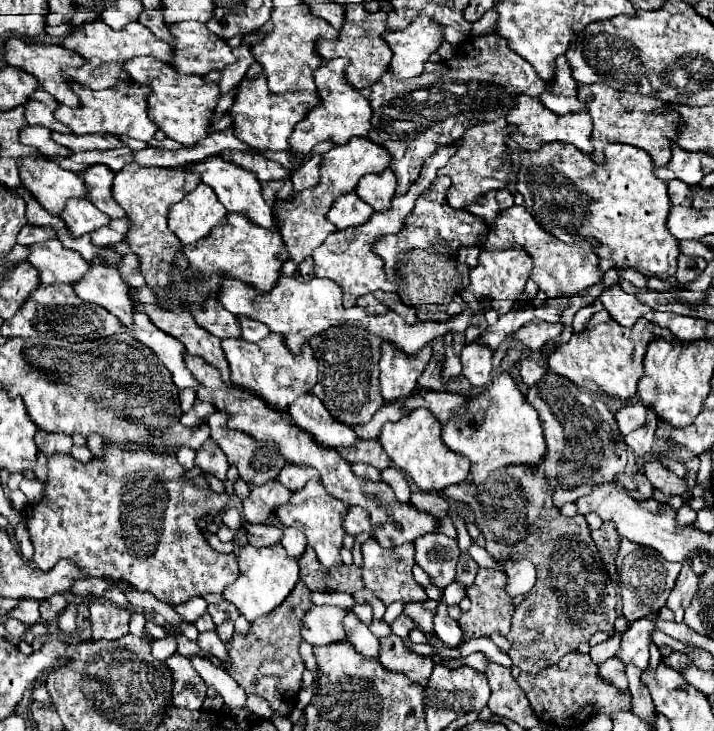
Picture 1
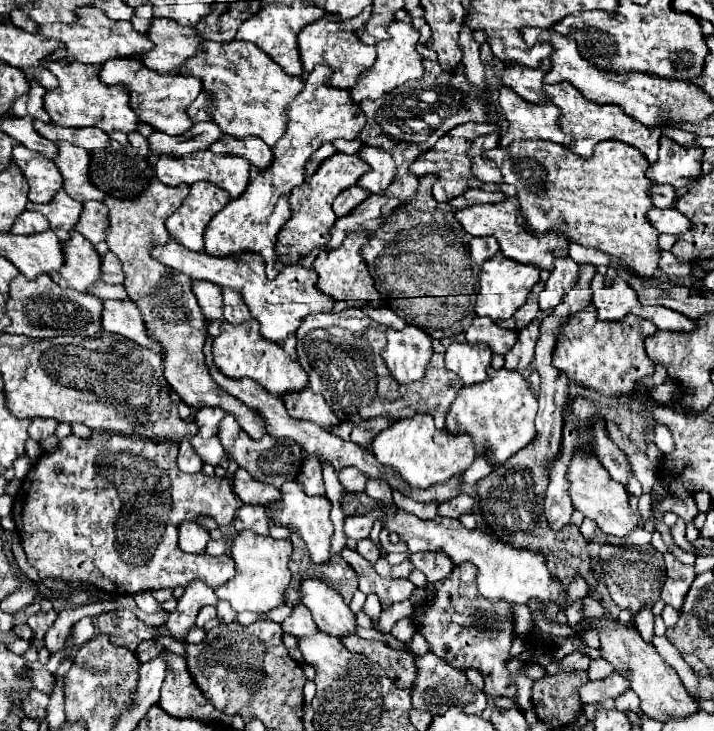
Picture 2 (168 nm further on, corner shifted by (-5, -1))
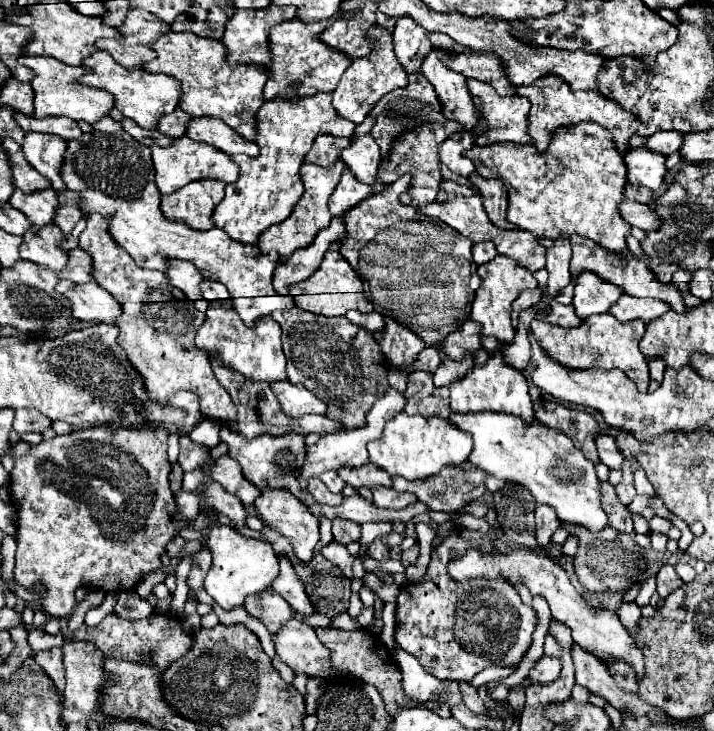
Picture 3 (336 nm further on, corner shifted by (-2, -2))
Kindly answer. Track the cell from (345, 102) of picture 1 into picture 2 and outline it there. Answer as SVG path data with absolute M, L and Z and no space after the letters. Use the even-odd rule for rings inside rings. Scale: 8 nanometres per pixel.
M316 65L314 71L306 77L304 89L294 97L290 107L286 107L286 119L288 119L286 135L282 135L282 139L272 149L272 153L274 153L272 165L266 171L258 171L256 167L252 167L250 169L250 183L248 183L246 191L238 199L230 199L226 203L226 207L222 207L222 211L218 211L218 215L214 215L214 219L208 225L206 235L204 235L204 251L206 253L210 253L210 255L236 255L236 253L242 253L242 251L254 251L254 253L260 253L264 257L264 261L266 261L266 275L270 279L274 279L278 275L278 271L274 269L274 261L280 259L276 255L276 251L274 251L276 235L282 229L282 225L290 219L288 197L290 197L292 189L304 181L304 165L306 165L308 157L324 141L334 141L338 137L342 137L342 139L356 139L356 137L360 137L360 133L362 133L362 129L366 125L366 117L364 117L362 109L350 101L350 93L344 91L344 89L334 89L334 87L326 85L328 75L332 75L330 67Z

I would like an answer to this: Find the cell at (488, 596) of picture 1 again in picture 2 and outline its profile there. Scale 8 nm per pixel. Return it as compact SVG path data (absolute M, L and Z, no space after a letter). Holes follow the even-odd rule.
M460 565L452 569L452 573L446 579L442 579L442 583L436 583L434 589L436 597L420 607L416 605L412 615L418 633L422 633L422 637L430 647L430 653L438 655L440 659L444 659L446 663L450 663L460 671L462 669L480 671L486 681L484 691L490 697L508 697L516 701L516 687L512 685L510 673L506 669L506 659L512 647L512 633L514 633L514 615L510 603L506 601L490 603L488 599L478 595L476 573L472 571L472 565ZM488 615L492 615L492 623Z

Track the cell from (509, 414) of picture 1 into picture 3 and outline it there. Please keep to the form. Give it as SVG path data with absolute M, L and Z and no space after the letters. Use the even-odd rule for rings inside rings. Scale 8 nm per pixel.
M495 350L493 356L485 366L475 366L463 380L457 380L449 386L451 390L451 402L449 408L455 414L477 414L477 412L505 412L519 416L525 424L531 424L535 418L533 412L533 400L527 392L527 380L525 376L505 364L501 350Z

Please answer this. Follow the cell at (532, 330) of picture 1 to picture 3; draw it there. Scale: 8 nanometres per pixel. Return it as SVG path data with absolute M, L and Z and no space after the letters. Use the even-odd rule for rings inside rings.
M467 320L457 332L453 332L451 336L447 336L447 340L443 342L443 352L453 358L453 360L461 360L467 352L477 352L481 350L481 326L479 322Z

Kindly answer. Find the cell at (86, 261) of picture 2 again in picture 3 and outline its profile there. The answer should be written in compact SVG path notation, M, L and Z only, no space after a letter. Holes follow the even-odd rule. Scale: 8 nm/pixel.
M49 224L47 228L33 226L25 232L21 258L53 272L61 272L63 266L69 262L69 254L61 248L61 242L65 242L65 236L55 224Z

